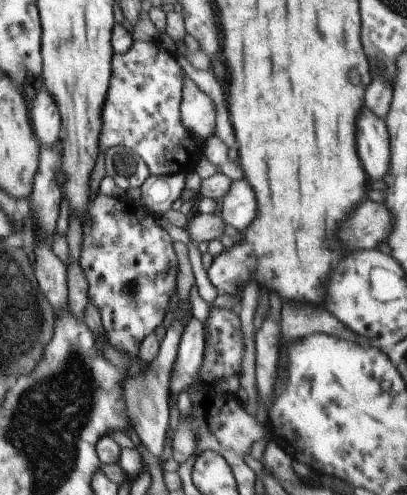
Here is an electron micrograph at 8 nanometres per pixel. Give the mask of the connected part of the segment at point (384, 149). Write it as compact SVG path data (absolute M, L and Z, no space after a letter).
M369 111L359 113L357 121L357 153L359 161L371 181L381 179L389 173L389 139L381 119Z

